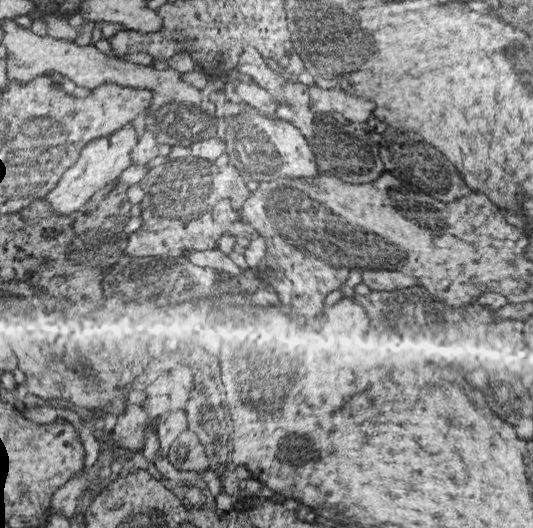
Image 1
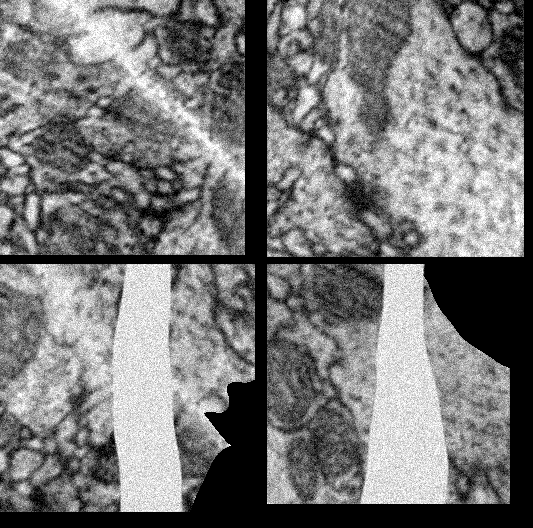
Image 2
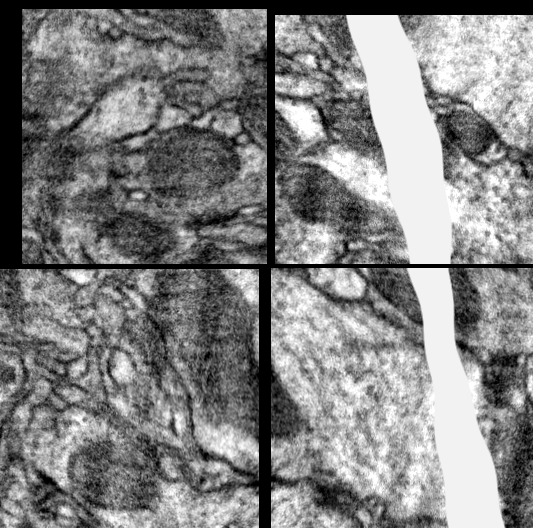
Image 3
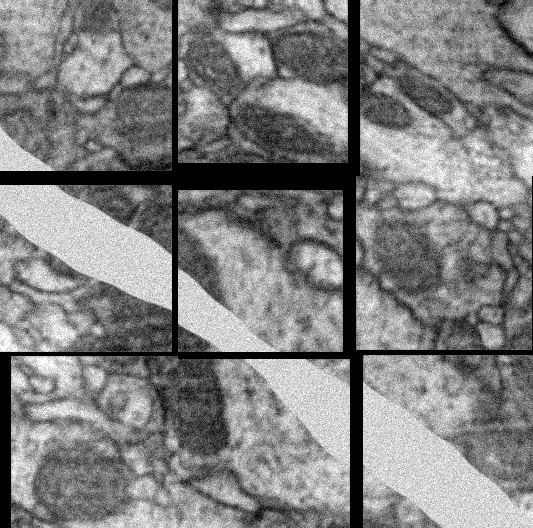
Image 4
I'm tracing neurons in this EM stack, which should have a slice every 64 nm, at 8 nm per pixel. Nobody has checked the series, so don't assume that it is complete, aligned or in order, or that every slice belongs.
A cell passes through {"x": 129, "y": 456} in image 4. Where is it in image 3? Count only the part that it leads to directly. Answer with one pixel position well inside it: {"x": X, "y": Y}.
{"x": 168, "y": 467}

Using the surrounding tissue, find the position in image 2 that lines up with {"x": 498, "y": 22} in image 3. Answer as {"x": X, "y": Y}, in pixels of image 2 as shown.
{"x": 471, "y": 356}

